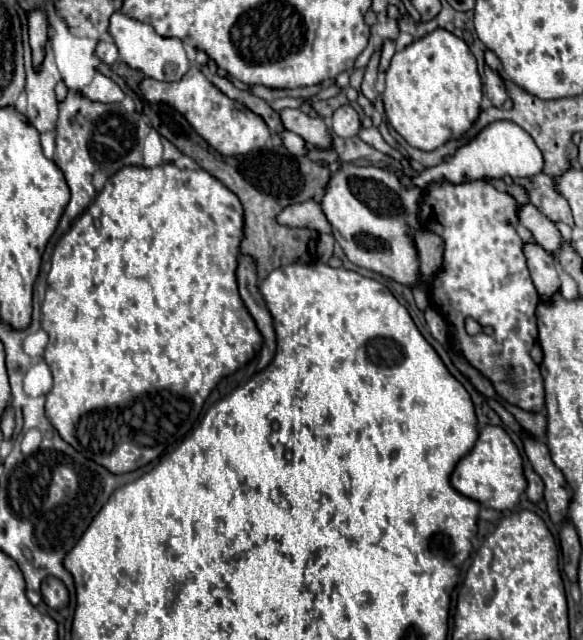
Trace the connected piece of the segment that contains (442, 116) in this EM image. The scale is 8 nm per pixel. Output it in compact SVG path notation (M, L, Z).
M437 28L427 36L413 40L401 52L395 52L395 56L391 58L391 66L385 72L385 80L387 80L387 88L383 92L383 106L387 120L411 146L419 150L429 152L435 150L437 146L443 146L447 140L463 138L463 134L479 118L483 90L481 90L481 78L477 72L475 56L461 38L457 38L455 34L443 28Z

